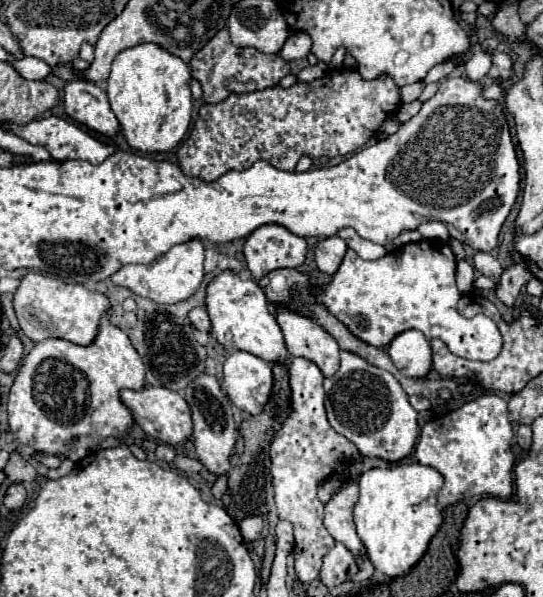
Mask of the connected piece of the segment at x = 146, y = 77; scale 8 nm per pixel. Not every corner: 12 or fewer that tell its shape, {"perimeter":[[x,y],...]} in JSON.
{"perimeter":[[158,43],[118,53],[108,99],[128,145],[170,151],[190,67]]}

